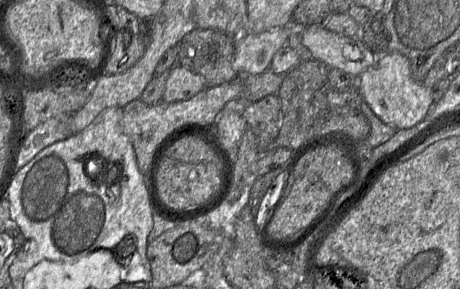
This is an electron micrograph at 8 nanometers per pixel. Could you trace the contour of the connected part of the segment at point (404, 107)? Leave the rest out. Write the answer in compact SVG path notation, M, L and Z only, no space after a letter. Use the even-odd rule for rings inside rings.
M398 52L378 54L375 64L356 78L356 86L373 112L397 129L408 129L421 122L434 102L432 88L412 77L409 60Z

